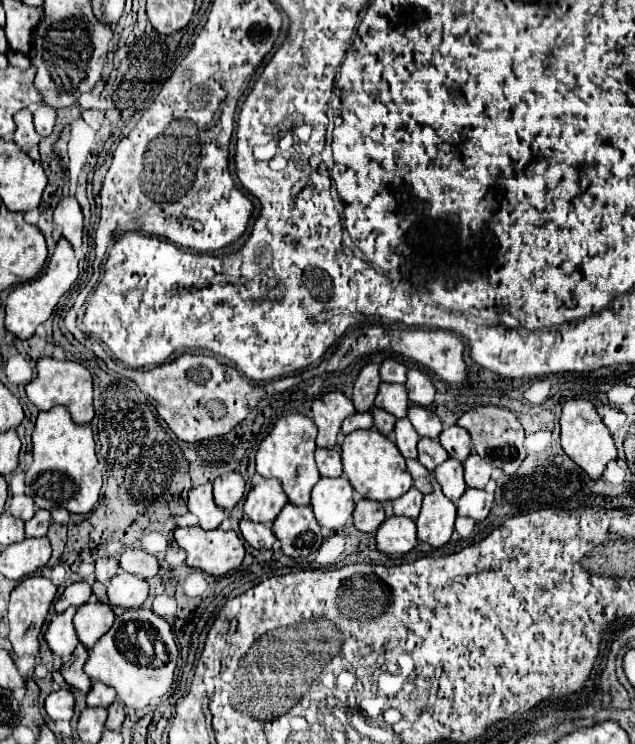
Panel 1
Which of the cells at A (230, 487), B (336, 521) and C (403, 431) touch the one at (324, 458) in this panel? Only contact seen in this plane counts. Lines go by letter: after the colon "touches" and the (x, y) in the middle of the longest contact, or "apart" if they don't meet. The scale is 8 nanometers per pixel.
A: apart
B: touches (332, 476)
C: apart

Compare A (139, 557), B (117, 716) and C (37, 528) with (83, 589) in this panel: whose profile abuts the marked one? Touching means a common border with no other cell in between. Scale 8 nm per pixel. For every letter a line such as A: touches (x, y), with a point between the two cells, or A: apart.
A: apart
B: apart
C: apart

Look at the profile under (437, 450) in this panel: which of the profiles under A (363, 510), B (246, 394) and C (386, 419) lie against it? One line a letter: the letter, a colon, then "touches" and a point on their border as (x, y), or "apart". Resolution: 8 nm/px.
A: apart
B: apart
C: apart

